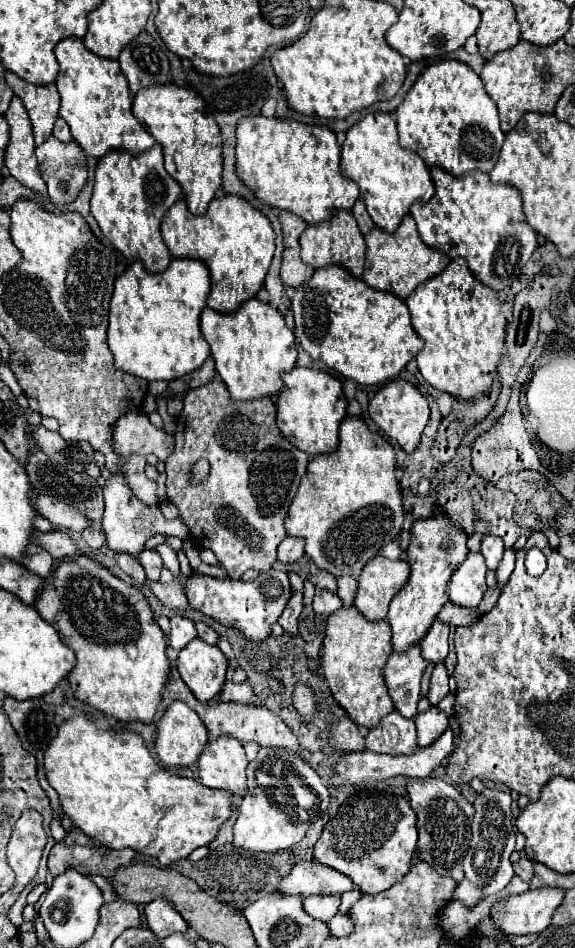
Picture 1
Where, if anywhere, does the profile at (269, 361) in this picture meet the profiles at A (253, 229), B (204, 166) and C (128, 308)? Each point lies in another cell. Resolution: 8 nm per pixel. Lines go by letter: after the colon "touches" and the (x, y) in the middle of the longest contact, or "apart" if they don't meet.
A: touches (228, 313)
B: apart
C: touches (202, 332)

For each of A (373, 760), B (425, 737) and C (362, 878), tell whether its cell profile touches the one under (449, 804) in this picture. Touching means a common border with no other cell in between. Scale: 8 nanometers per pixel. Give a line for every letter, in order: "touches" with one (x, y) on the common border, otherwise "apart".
A: touches (419, 777)
B: apart
C: touches (415, 824)

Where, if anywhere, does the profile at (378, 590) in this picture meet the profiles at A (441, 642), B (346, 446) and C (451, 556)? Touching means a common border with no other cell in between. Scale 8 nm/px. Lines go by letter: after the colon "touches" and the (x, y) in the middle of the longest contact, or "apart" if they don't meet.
A: apart
B: touches (366, 564)
C: touches (401, 587)

